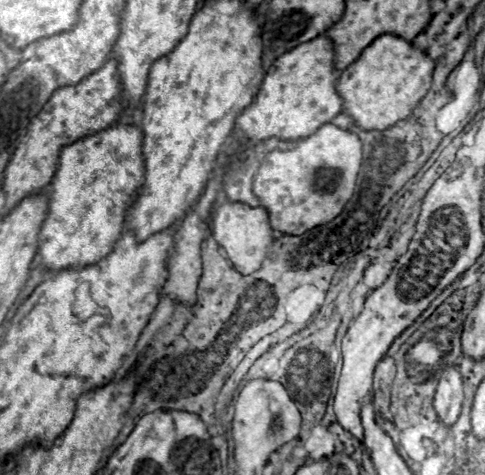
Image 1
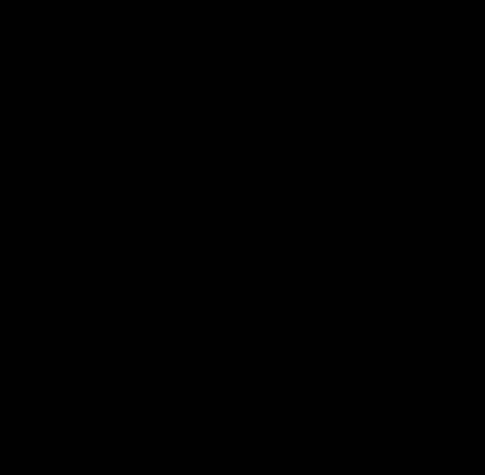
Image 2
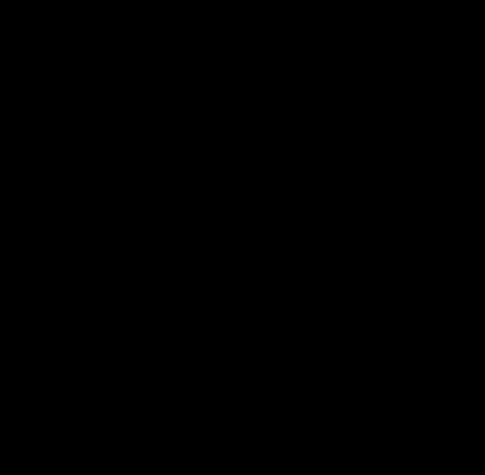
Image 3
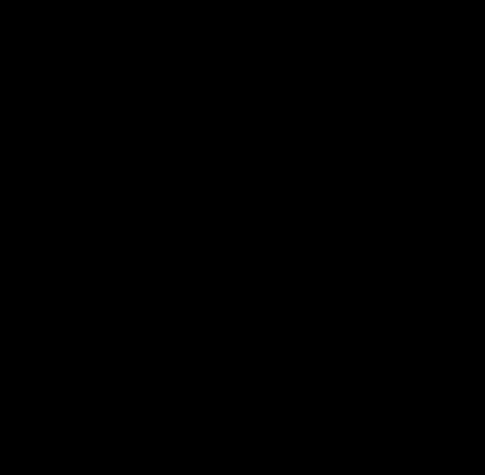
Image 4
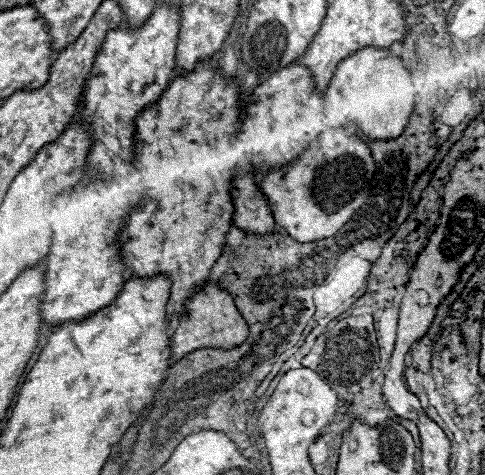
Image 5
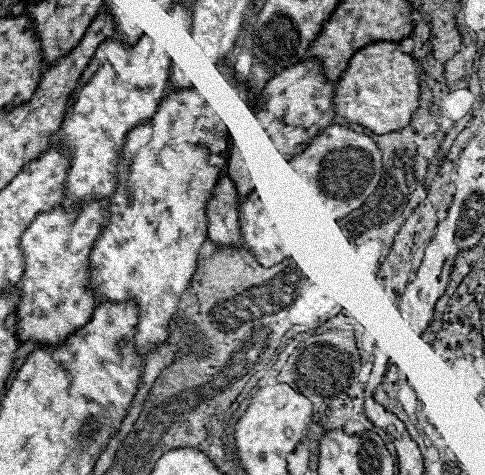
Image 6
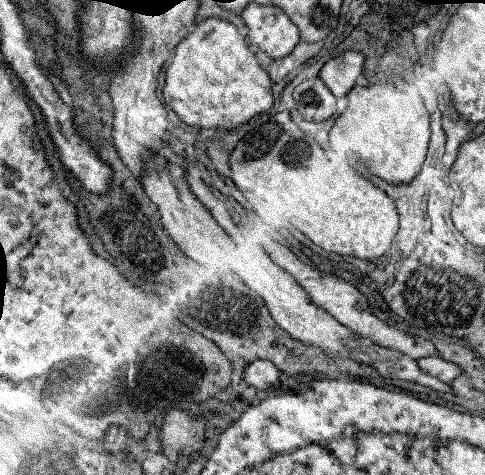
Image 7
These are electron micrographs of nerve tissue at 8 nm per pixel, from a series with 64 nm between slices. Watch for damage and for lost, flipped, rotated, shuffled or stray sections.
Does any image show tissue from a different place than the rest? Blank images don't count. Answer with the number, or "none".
7

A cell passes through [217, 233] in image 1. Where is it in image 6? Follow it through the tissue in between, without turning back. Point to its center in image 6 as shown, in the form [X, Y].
[223, 208]

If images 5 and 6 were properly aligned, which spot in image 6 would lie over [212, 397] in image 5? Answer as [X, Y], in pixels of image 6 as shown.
[192, 411]

